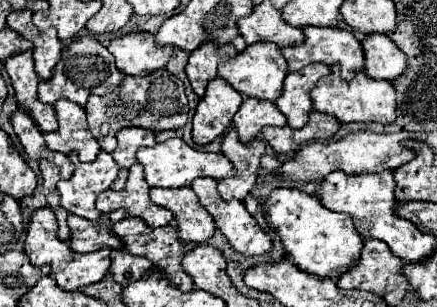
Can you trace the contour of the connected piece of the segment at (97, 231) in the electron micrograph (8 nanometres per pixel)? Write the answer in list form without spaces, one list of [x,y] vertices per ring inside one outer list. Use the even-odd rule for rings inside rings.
[[[122,209],[104,215],[98,223],[86,221],[78,215],[68,215],[68,227],[72,231],[72,237],[68,241],[70,249],[74,253],[90,253],[90,251],[98,251],[102,247],[124,249],[122,241],[118,237],[114,237],[110,231],[112,223],[116,223],[124,217],[126,217],[126,211],[122,211]]]

